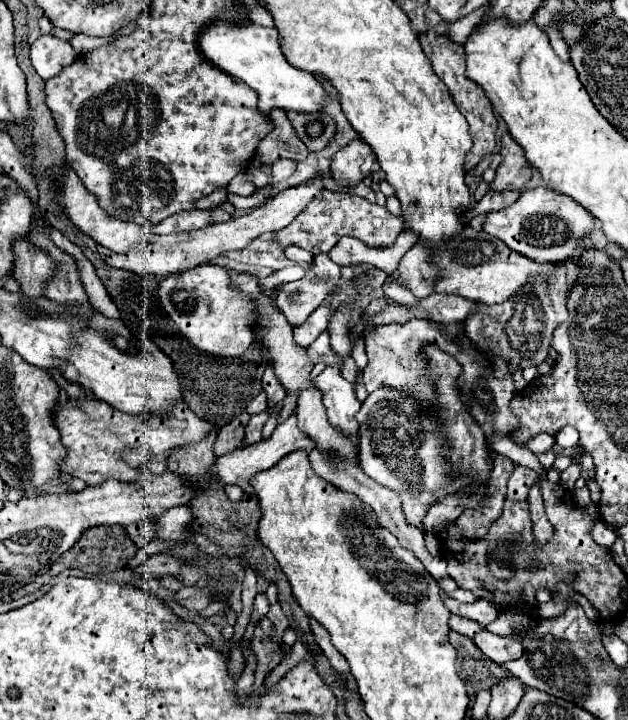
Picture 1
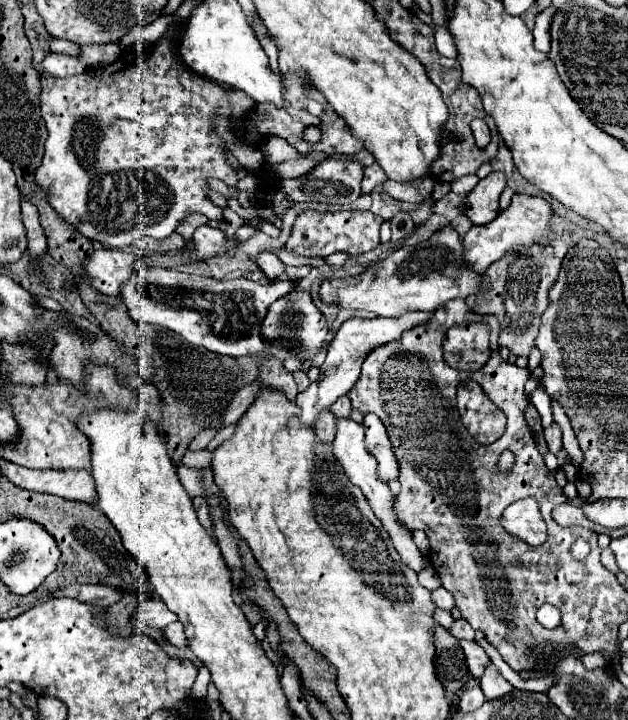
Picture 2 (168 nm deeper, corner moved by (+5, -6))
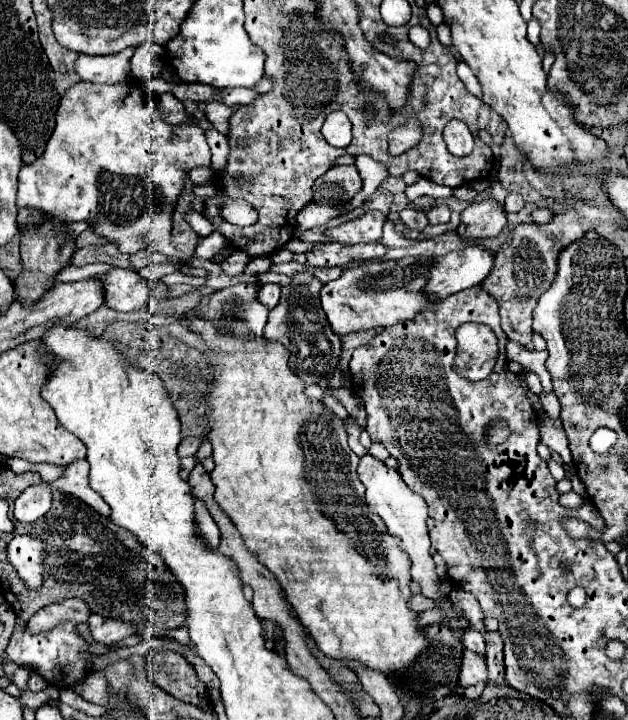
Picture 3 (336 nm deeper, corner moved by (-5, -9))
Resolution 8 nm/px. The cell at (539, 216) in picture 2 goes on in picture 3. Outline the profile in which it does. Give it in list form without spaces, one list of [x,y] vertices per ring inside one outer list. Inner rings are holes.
[[[467,246],[447,256],[435,256],[423,294],[429,300],[445,300],[465,288],[481,284],[493,268],[495,256],[481,246]]]

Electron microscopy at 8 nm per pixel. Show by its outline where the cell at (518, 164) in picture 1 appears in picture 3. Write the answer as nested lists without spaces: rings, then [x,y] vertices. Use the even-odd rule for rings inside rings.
[[[483,200],[479,204],[471,204],[461,212],[459,236],[467,240],[483,240],[493,238],[505,226],[505,212],[503,206],[493,200]]]

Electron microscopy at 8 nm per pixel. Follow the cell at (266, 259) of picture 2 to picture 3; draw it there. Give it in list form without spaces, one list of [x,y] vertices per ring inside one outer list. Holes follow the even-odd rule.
[[[265,284],[265,286],[259,286],[257,300],[263,306],[267,306],[269,310],[273,310],[279,304],[279,294],[281,294],[281,286],[279,284]]]

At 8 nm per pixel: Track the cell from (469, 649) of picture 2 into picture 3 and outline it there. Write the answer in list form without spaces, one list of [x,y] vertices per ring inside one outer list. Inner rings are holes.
[[[463,650],[461,670],[459,670],[459,686],[467,688],[467,686],[473,686],[475,682],[481,682],[481,680],[487,680],[485,660],[471,650]]]

